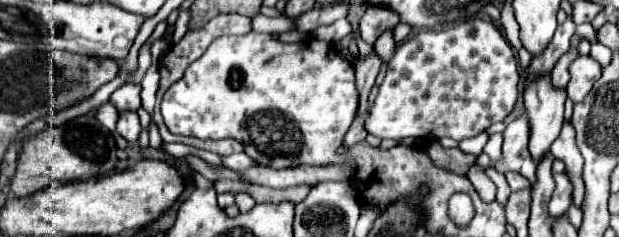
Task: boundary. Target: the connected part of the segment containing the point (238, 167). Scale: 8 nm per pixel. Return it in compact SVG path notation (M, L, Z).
M236 153L236 155L230 155L230 157L222 157L222 163L224 167L228 169L234 169L234 171L246 171L254 165L258 165L254 159L250 159L246 153Z

